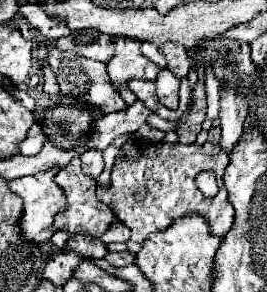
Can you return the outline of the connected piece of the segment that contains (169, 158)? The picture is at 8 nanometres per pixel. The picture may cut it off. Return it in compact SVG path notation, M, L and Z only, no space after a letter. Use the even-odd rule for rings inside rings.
M212 127L208 131L208 141L204 145L182 145L182 143L176 143L176 145L166 145L166 143L126 143L126 147L120 149L120 159L116 159L114 167L112 167L112 175L110 175L110 187L98 187L98 199L104 201L106 205L110 205L116 213L118 213L118 219L130 229L132 233L132 241L136 243L144 243L146 237L154 231L162 231L162 229L168 229L174 219L180 219L184 215L200 215L208 221L208 227L210 227L210 233L214 237L220 237L224 239L226 233L230 231L232 227L232 219L234 219L234 209L232 205L228 205L228 191L224 187L224 181L222 181L222 175L228 167L228 155L222 155L222 149L218 147L218 141L220 141L220 127ZM200 171L214 171L216 177L218 177L218 187L220 187L220 193L212 199L204 197L198 187L194 185L194 177L200 173Z

